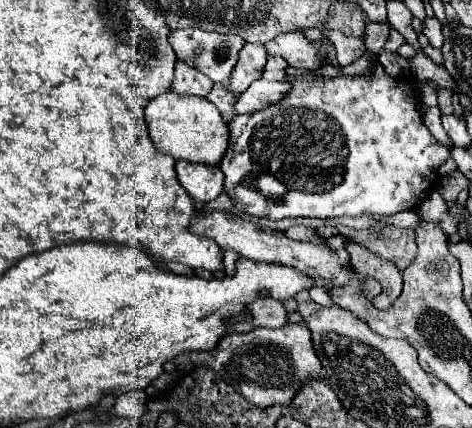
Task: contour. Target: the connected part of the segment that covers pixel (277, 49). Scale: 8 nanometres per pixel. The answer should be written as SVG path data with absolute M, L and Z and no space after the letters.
M301 31L277 35L273 41L265 43L267 55L285 57L291 67L309 69L313 67L313 47L309 47L309 39Z

